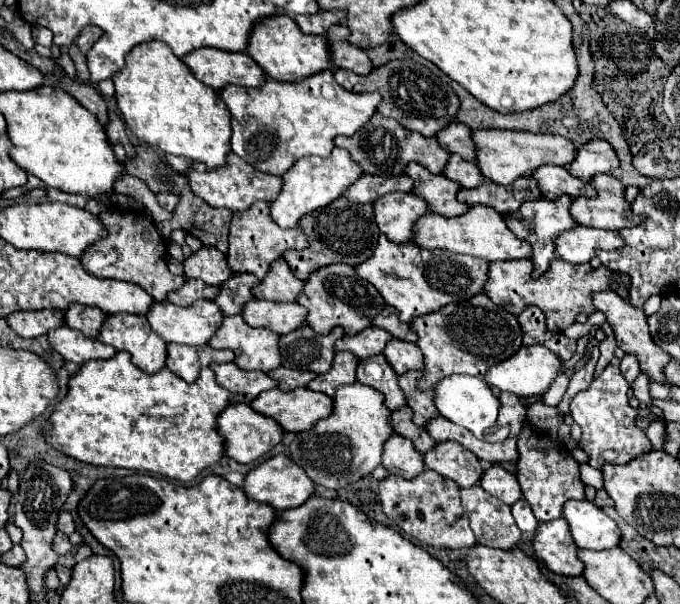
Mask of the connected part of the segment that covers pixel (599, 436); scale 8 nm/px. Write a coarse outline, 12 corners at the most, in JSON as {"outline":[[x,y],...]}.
{"outline":[[608,365],[570,403],[588,465],[652,451],[620,369]]}

